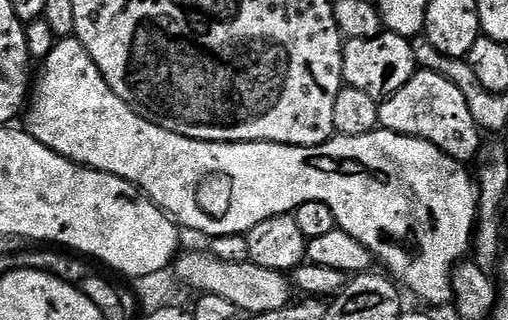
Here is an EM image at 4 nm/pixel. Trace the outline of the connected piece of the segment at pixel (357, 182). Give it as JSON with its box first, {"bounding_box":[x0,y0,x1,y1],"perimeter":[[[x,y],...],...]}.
{"bounding_box":[23,38,479,304],"perimeter":[[[62,38],[51,49],[42,67],[45,68],[41,76],[38,79],[36,76],[31,87],[31,98],[23,115],[24,130],[35,137],[35,141],[63,156],[70,154],[69,139],[85,151],[97,150],[87,159],[88,166],[136,185],[182,228],[190,227],[205,235],[245,237],[255,225],[277,215],[293,215],[299,205],[307,205],[307,201],[328,203],[335,213],[338,228],[359,241],[368,254],[370,251],[406,292],[414,291],[425,303],[448,304],[453,299],[453,272],[462,262],[461,254],[470,250],[479,223],[479,191],[466,164],[457,163],[427,140],[378,129],[362,135],[334,134],[318,147],[296,147],[286,143],[209,143],[206,139],[183,137],[138,115],[109,88],[95,61],[76,38]]]}

